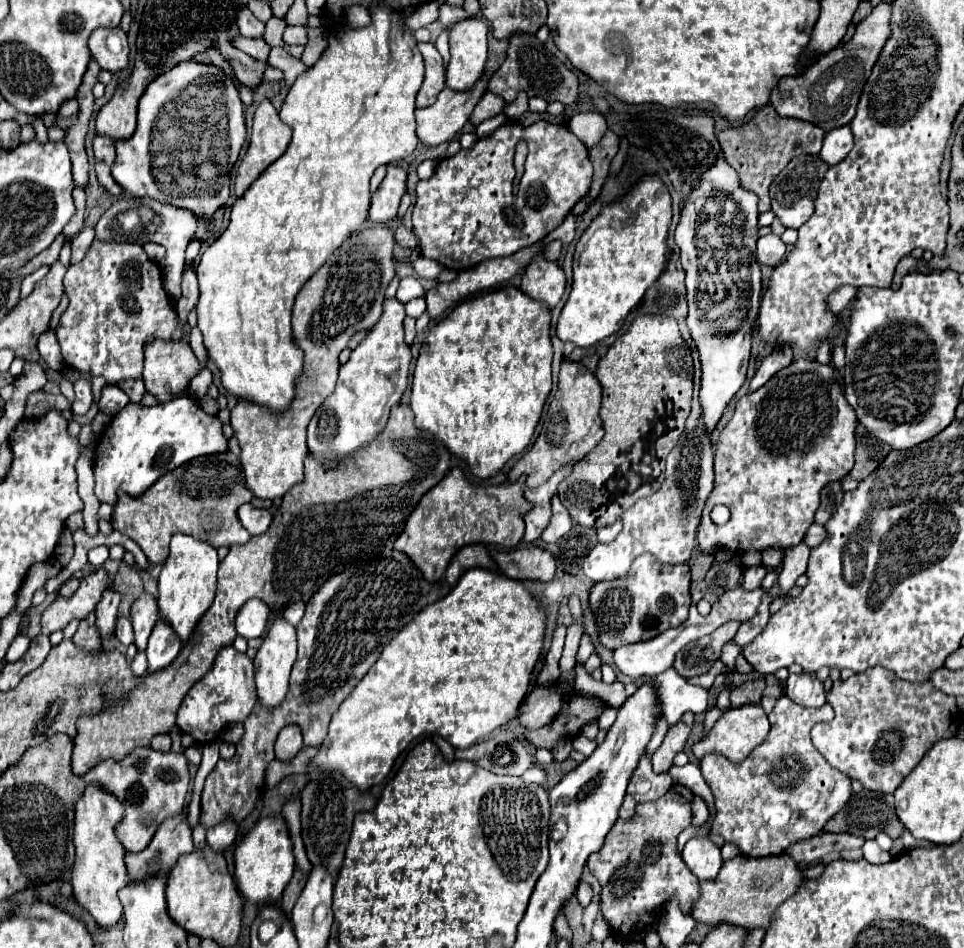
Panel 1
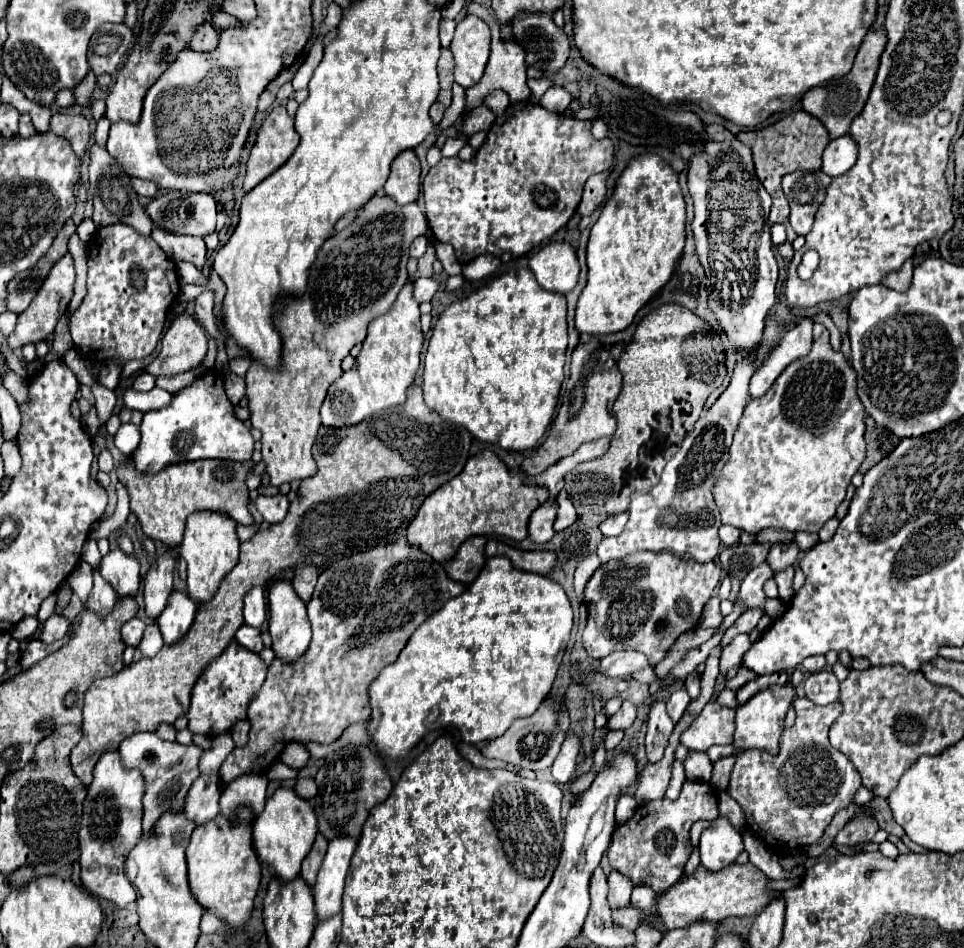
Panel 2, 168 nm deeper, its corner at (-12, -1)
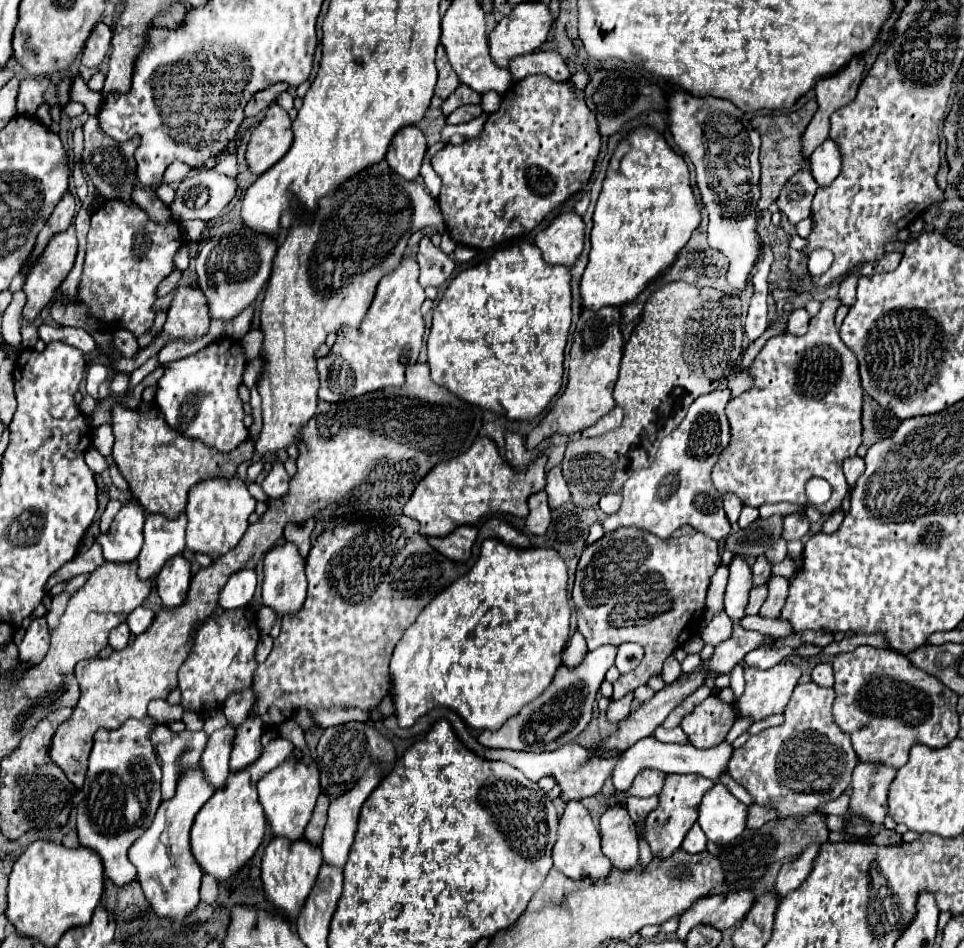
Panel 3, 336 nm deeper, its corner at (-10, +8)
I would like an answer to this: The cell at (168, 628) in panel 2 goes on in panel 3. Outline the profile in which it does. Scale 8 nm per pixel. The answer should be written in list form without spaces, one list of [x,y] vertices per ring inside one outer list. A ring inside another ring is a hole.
[[[182,553],[174,555],[174,559],[166,561],[166,565],[156,577],[156,587],[164,601],[164,607],[166,609],[178,607],[186,599],[188,585],[190,585],[190,561],[182,557]]]

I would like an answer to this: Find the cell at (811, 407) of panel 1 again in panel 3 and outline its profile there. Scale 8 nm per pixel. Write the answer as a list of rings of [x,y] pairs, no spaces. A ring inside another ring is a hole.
[[[838,297],[822,301],[822,309],[812,317],[810,329],[804,335],[782,333],[766,341],[762,351],[750,365],[752,387],[740,397],[732,399],[726,407],[726,415],[732,427],[732,441],[722,451],[718,463],[712,469],[714,485],[724,497],[728,491],[736,493],[742,505],[760,507],[764,503],[790,501],[802,507],[808,505],[806,483],[812,477],[822,477],[830,483],[832,495],[820,507],[820,513],[834,513],[848,493],[848,483],[842,473],[842,461],[854,457],[862,443],[862,387],[858,375],[858,359],[852,349],[844,345],[834,325],[836,309],[840,307]]]

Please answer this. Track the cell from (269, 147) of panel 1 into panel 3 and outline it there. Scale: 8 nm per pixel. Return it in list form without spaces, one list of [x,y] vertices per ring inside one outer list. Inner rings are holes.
[[[270,105],[264,121],[252,131],[246,149],[246,161],[252,173],[268,171],[292,145],[292,121],[282,107]]]

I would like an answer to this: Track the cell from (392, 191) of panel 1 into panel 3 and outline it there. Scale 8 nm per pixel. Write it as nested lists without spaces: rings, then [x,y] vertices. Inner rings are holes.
[[[406,125],[392,137],[386,161],[404,179],[416,179],[426,149],[428,145],[424,133],[416,125]]]

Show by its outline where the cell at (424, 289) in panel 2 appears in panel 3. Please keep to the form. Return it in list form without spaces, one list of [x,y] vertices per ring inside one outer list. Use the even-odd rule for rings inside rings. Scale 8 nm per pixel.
[[[424,237],[419,242],[416,261],[420,265],[420,285],[440,287],[446,283],[454,271],[454,261],[436,245],[432,245],[429,237]]]

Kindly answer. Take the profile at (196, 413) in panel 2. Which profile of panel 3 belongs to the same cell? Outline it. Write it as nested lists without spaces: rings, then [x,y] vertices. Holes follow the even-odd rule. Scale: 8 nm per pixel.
[[[218,339],[206,349],[162,367],[164,375],[158,381],[158,393],[154,399],[156,407],[166,413],[166,423],[178,433],[200,439],[208,447],[228,453],[248,439],[244,409],[238,397],[244,367],[246,357],[242,345],[234,339]]]

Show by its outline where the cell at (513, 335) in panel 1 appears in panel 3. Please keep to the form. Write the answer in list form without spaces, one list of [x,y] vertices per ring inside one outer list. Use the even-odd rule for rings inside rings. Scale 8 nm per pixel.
[[[576,211],[560,213],[536,235],[536,245],[540,249],[534,243],[522,241],[496,251],[490,259],[460,271],[450,281],[434,309],[432,329],[428,335],[428,365],[432,379],[438,385],[444,385],[472,405],[494,409],[494,413],[506,413],[508,419],[516,421],[534,419],[552,401],[560,391],[564,375],[564,347],[570,329],[572,301],[570,265],[582,253],[584,229],[586,225]]]

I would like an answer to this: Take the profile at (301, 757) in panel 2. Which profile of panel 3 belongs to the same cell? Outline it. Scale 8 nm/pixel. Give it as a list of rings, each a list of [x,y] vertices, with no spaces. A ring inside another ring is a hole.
[[[282,737],[272,739],[252,765],[244,767],[242,771],[230,771],[226,783],[198,811],[196,821],[192,825],[192,853],[200,863],[202,871],[210,873],[216,881],[224,881],[234,875],[262,843],[266,831],[266,815],[258,801],[256,783],[262,775],[278,767],[286,757],[290,757],[292,751],[294,745],[290,741]]]

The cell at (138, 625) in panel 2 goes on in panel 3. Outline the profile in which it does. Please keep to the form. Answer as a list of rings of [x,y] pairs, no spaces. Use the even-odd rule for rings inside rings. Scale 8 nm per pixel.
[[[126,623],[118,625],[116,629],[112,629],[112,631],[108,633],[108,645],[110,645],[112,649],[122,649],[128,641],[130,641],[130,631],[126,629]]]

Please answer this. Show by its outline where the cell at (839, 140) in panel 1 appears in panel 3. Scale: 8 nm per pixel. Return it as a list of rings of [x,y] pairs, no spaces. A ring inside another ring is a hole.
[[[828,139],[810,155],[810,173],[818,183],[818,187],[830,185],[838,177],[840,165],[842,159],[838,153],[838,145],[834,145]]]

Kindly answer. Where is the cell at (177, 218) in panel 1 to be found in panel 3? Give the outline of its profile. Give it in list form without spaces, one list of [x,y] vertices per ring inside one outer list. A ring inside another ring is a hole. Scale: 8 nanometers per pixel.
[[[198,169],[186,175],[176,189],[176,199],[170,205],[176,221],[216,219],[224,207],[236,197],[238,179],[214,169]]]

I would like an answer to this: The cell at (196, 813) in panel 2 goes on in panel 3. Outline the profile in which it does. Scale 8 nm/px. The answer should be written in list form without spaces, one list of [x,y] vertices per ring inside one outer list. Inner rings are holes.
[[[226,725],[218,731],[214,731],[208,739],[208,745],[202,753],[202,761],[200,765],[204,767],[204,773],[208,777],[208,781],[220,789],[228,777],[228,761],[230,761],[230,751],[234,745],[234,737],[236,737],[236,727],[234,725]]]

